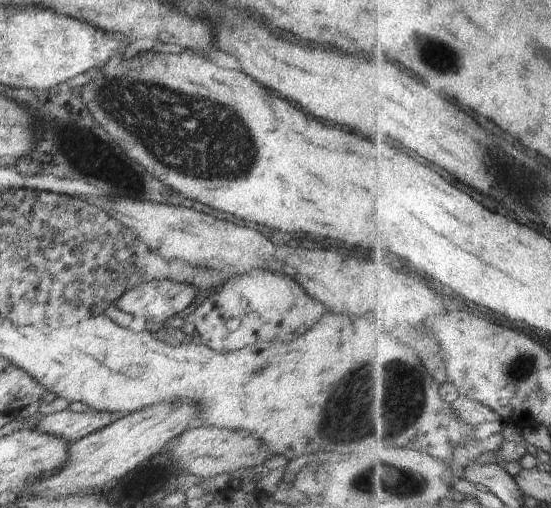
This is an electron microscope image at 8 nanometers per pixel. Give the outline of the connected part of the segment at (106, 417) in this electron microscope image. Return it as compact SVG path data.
M90 408L83 412L64 410L47 415L43 414L34 429L74 442L109 427L111 423L121 419L121 416L121 413L94 411Z

